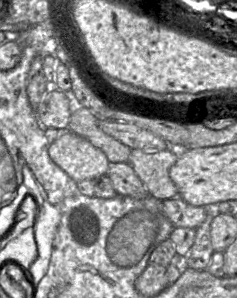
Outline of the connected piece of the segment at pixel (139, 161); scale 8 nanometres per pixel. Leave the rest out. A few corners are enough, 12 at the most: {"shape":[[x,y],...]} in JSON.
{"shape":[[131,149],[129,163],[150,196],[178,195],[169,170],[178,150]]}

